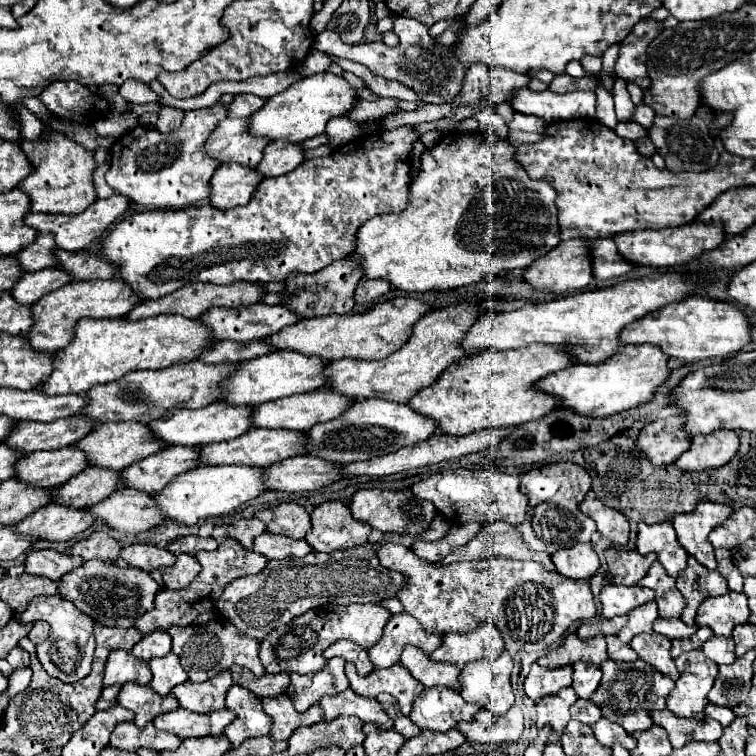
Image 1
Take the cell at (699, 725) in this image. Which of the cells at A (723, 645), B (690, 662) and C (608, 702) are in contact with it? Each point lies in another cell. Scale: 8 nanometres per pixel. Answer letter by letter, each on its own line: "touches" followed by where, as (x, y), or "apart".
A: apart
B: touches (681, 715)
C: touches (654, 710)

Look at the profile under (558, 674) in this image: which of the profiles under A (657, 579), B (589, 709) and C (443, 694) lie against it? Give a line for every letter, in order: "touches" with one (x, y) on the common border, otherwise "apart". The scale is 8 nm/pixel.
A: apart
B: apart
C: apart

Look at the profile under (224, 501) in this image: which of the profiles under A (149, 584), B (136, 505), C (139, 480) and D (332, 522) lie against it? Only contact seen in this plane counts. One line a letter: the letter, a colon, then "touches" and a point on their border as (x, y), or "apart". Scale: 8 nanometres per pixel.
A: apart
B: touches (159, 507)
C: touches (174, 478)
D: apart

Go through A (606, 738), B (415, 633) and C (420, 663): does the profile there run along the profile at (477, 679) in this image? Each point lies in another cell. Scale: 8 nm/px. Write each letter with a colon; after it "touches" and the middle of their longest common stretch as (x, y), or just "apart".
A: apart
B: apart
C: touches (459, 680)

